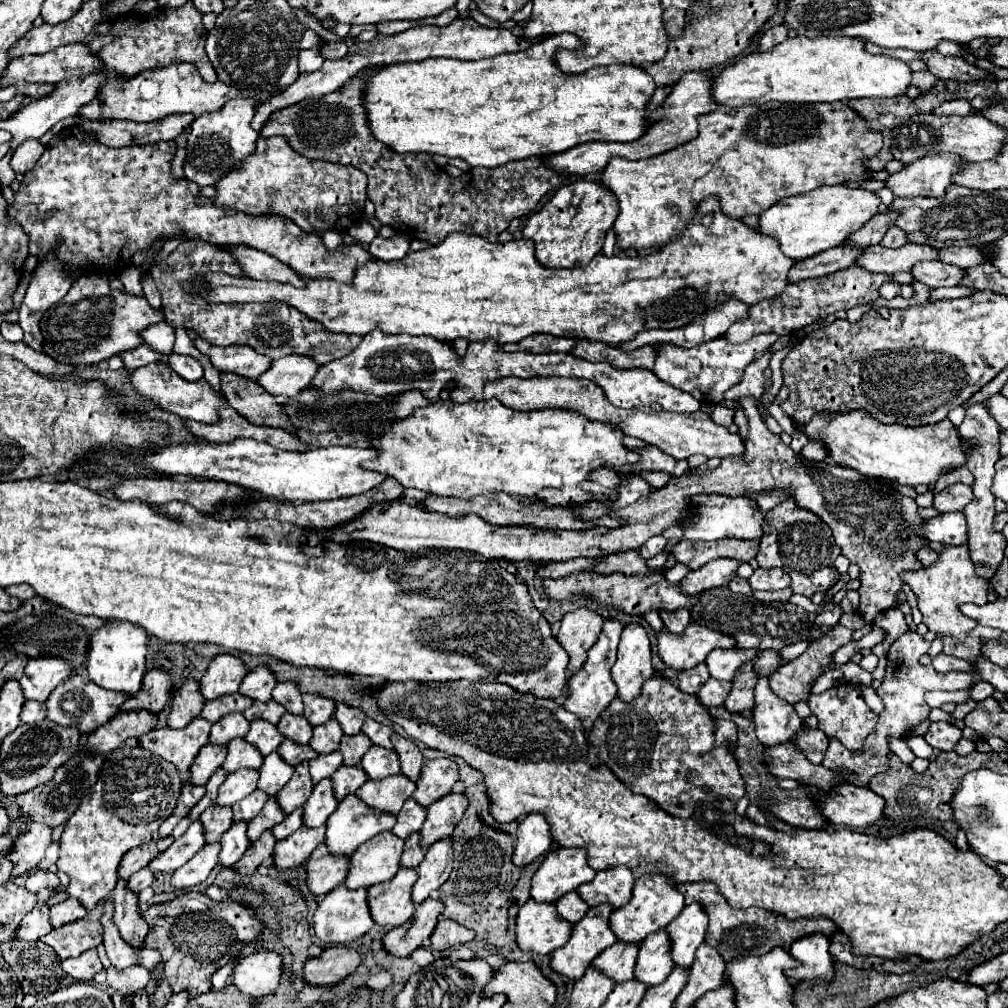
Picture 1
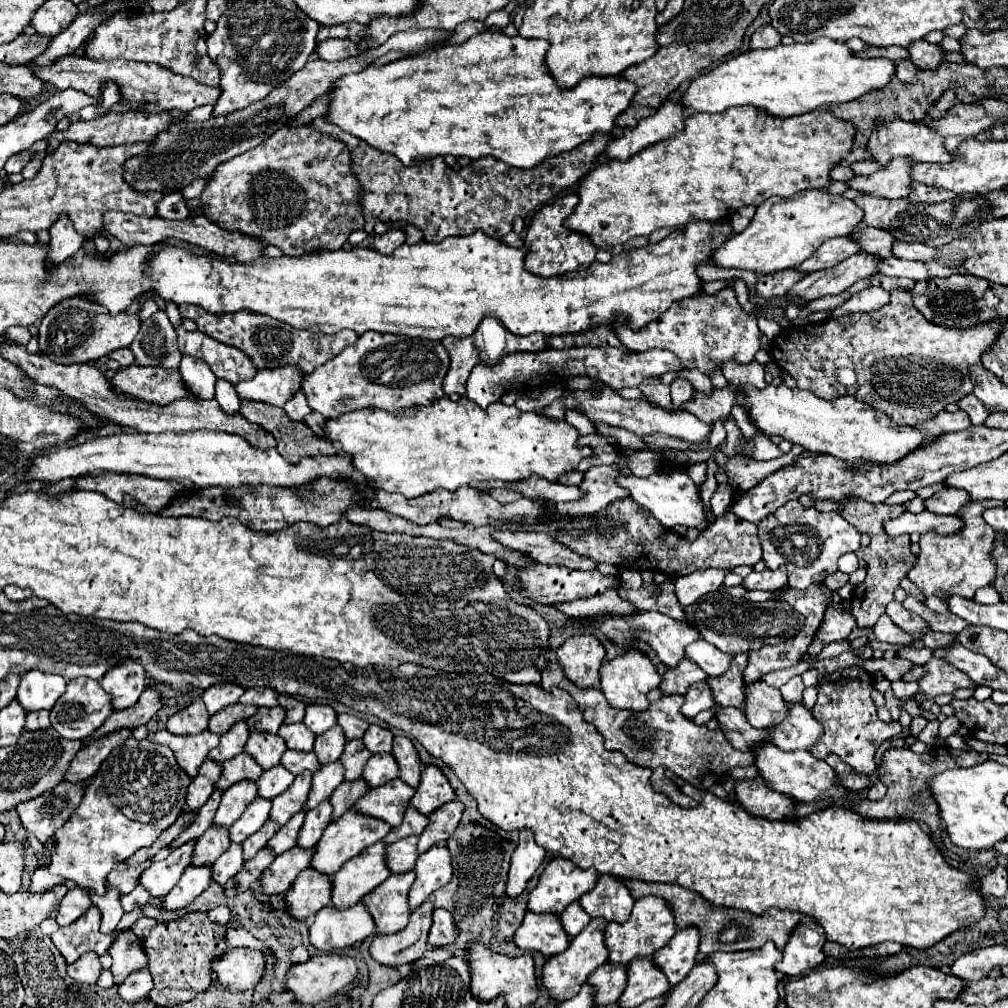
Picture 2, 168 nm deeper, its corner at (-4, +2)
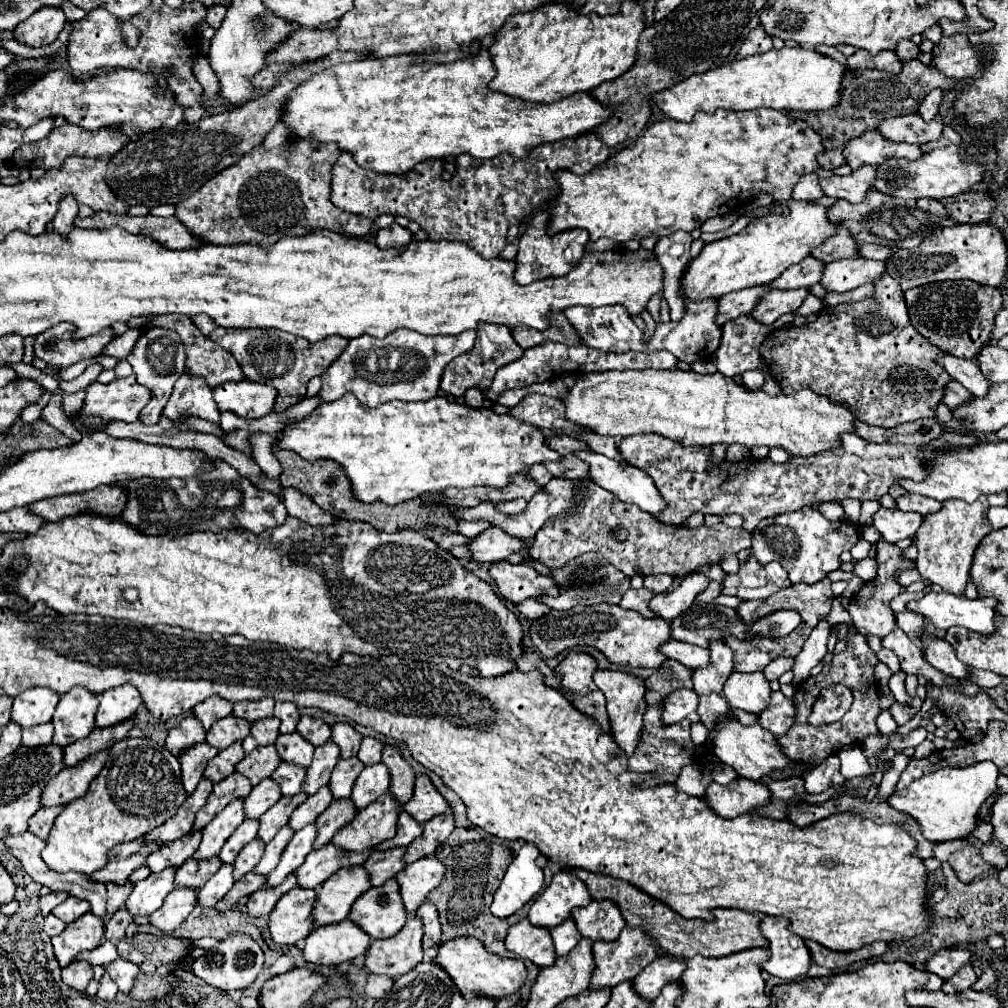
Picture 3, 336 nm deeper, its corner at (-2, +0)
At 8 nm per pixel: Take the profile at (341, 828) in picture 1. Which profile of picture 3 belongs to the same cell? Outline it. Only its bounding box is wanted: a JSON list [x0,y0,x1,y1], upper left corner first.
[294,843,372,889]

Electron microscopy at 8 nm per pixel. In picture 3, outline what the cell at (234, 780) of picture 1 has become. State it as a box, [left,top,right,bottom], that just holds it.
[194,799,244,861]

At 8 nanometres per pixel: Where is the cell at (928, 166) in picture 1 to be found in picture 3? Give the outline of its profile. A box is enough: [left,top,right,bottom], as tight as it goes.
[820,165,874,203]

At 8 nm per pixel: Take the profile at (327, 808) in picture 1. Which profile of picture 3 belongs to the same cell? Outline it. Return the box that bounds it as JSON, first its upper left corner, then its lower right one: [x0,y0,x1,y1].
[266,825,314,887]

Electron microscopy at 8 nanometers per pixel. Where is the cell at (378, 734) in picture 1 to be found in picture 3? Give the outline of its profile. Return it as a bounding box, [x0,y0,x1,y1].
[358,737,384,765]

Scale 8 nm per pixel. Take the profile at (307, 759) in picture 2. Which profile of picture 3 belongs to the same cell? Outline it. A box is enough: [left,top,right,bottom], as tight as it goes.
[272,763,306,795]

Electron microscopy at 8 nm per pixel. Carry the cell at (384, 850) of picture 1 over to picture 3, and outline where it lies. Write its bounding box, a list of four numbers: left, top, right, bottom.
[312,867,370,927]

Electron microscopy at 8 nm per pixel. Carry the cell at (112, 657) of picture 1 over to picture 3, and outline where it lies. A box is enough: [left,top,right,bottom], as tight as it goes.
[96,685,142,729]

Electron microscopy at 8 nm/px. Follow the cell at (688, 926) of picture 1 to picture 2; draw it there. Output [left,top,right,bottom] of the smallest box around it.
[654,925,700,985]

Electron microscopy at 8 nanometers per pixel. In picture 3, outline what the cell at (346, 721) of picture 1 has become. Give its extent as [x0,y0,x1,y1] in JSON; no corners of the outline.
[332,723,362,759]

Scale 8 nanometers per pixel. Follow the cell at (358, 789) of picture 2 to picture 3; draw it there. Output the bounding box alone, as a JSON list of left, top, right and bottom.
[314,799,356,849]

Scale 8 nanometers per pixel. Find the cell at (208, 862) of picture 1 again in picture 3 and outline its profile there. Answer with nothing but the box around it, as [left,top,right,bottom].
[150,891,196,933]

